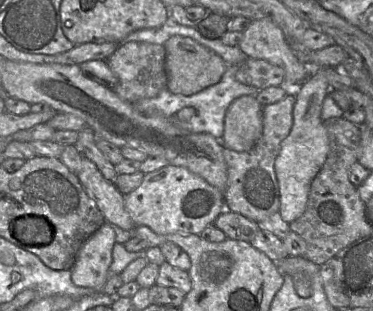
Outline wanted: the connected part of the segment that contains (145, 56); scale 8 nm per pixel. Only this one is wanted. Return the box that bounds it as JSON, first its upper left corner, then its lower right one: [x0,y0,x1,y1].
[105,42,167,104]

